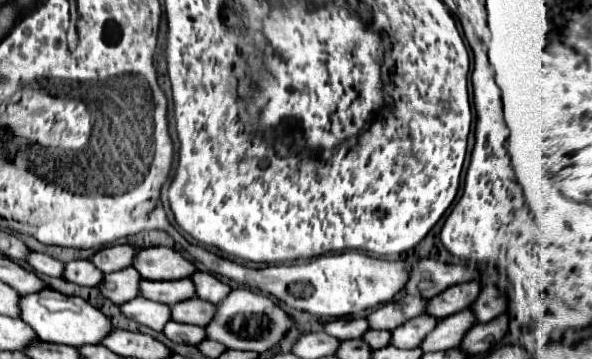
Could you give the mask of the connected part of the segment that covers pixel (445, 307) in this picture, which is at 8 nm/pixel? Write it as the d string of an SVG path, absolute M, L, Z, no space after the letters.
M479 281L453 285L447 291L435 295L433 299L429 299L427 313L435 315L439 319L445 319L445 317L449 317L453 313L469 309L469 305L475 303L475 299L479 297L479 291L481 291L481 283Z

